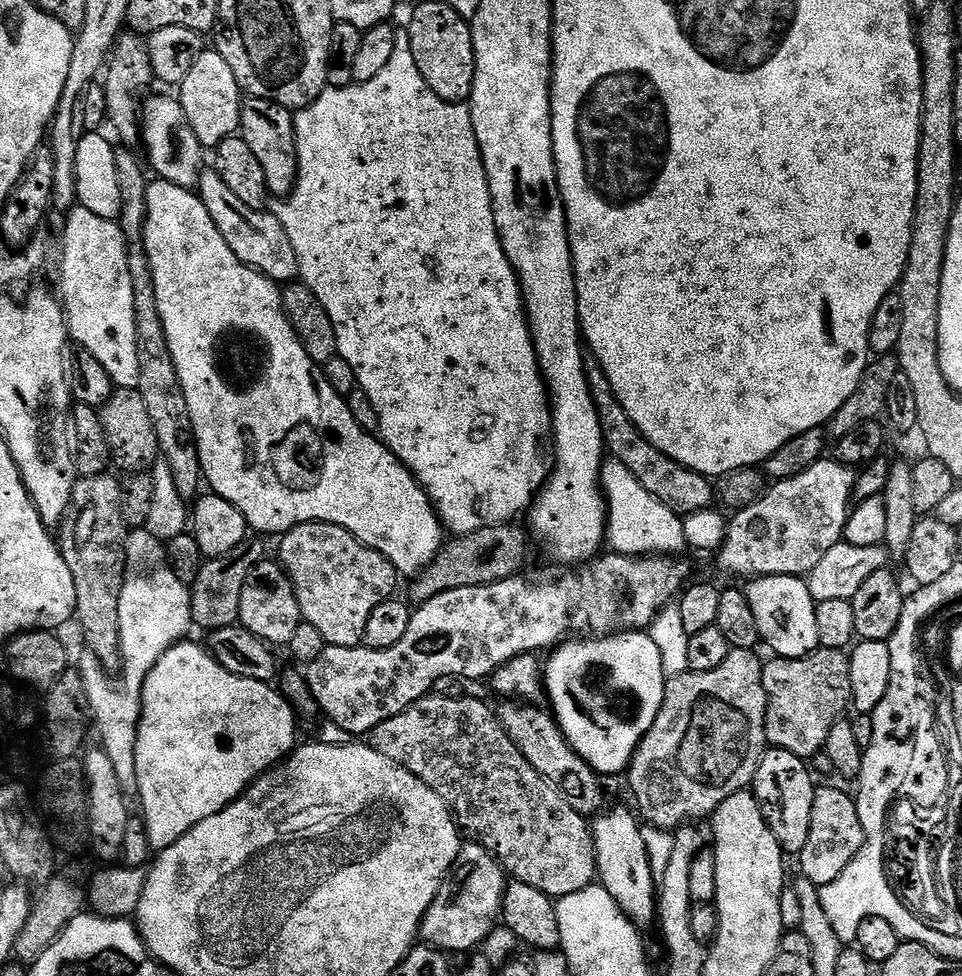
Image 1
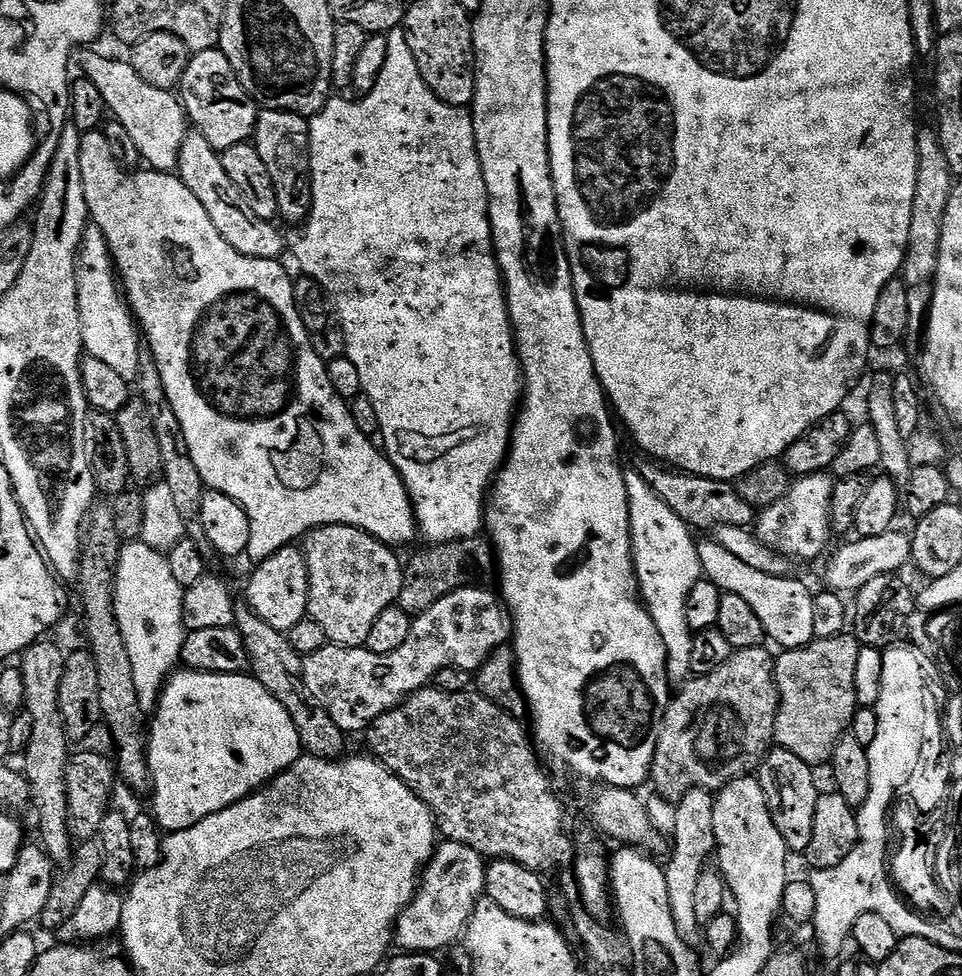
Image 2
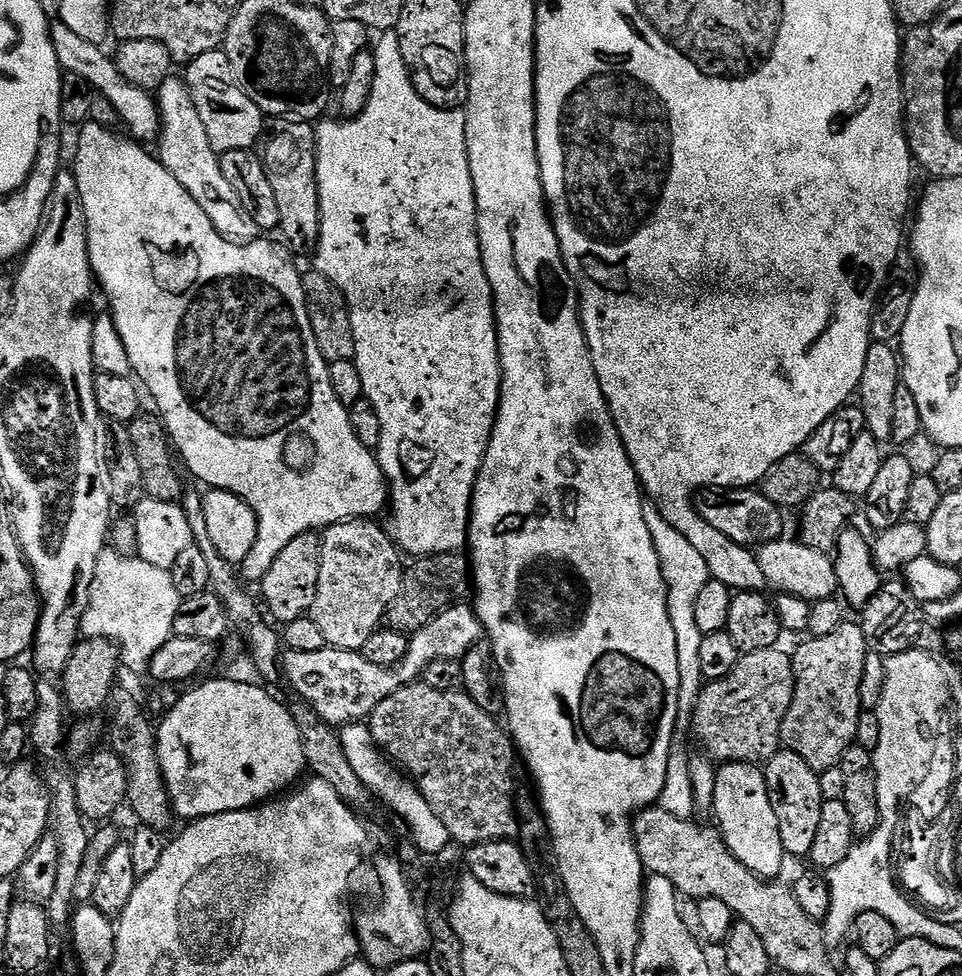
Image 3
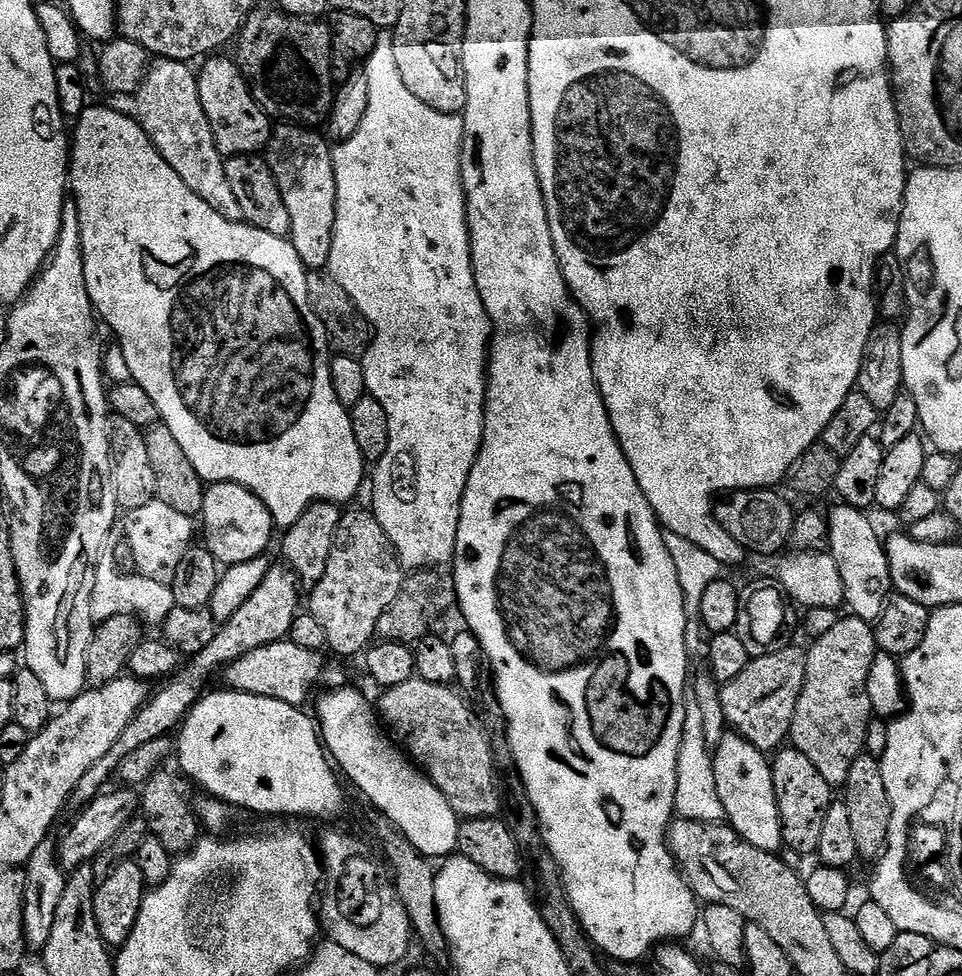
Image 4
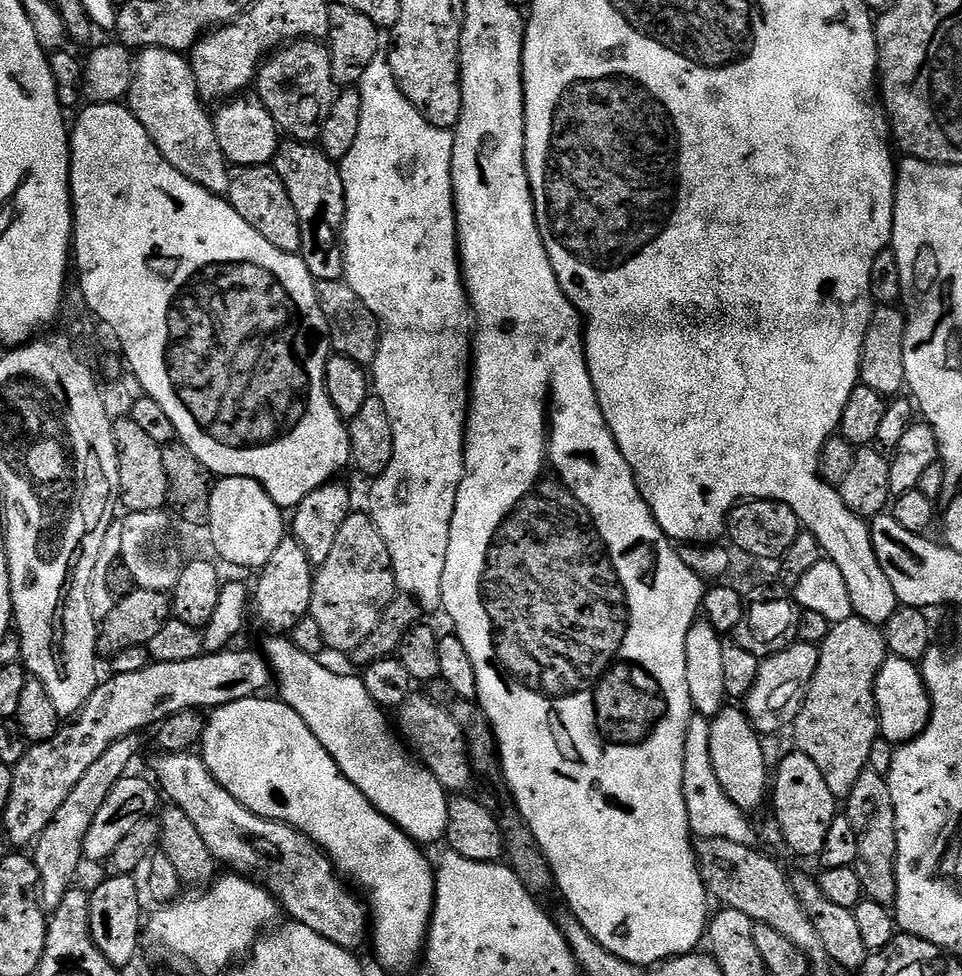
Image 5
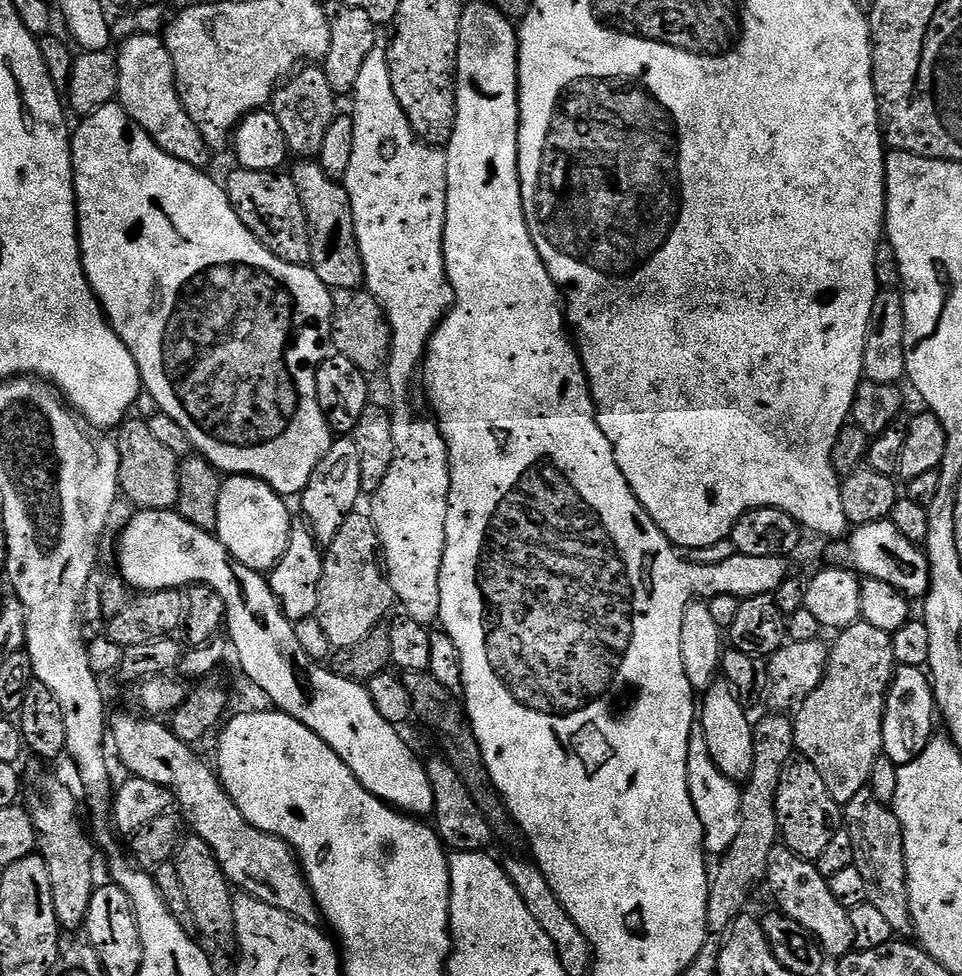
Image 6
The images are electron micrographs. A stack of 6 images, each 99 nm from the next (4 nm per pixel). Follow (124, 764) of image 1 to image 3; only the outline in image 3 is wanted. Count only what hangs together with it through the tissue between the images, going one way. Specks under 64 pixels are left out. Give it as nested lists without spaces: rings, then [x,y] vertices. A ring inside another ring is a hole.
[[[105,546],[96,559],[94,582],[90,586],[90,598],[80,619],[80,631],[87,638],[102,638],[116,641],[120,649],[123,667],[132,672],[147,673],[154,654],[174,635],[174,618],[180,609],[181,597],[174,590],[174,578],[166,569],[159,569],[149,562],[141,560],[138,555],[123,556],[116,549]]]

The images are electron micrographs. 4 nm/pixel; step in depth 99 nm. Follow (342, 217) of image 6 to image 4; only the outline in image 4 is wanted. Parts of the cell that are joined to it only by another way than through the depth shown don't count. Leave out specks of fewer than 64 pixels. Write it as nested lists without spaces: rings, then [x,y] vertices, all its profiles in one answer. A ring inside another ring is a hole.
[[[277,123],[268,139],[266,163],[274,174],[274,182],[278,182],[282,202],[286,202],[290,214],[288,236],[294,250],[298,250],[298,258],[302,258],[309,270],[324,270],[330,262],[330,246],[334,242],[336,183],[329,141],[316,132],[319,131],[308,126]]]

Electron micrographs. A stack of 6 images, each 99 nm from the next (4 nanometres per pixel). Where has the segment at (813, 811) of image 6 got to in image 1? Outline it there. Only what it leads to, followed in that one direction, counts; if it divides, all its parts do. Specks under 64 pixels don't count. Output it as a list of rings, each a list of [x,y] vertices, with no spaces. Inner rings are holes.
[[[769,747],[760,759],[756,777],[751,782],[750,792],[756,795],[758,811],[764,816],[764,823],[771,839],[780,843],[780,849],[786,854],[799,854],[802,846],[806,846],[806,834],[810,834],[810,810],[814,810],[814,794],[817,781],[812,781],[809,761],[803,760],[798,754],[790,754],[790,750]]]

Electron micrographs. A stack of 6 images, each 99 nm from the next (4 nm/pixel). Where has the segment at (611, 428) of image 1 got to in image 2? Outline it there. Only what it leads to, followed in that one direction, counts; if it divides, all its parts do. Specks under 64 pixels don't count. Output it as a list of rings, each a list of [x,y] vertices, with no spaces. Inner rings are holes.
[[[651,458],[640,459],[644,460],[634,464],[634,471],[642,478],[642,482],[646,482],[646,486],[650,486],[650,490],[654,490],[654,494],[658,494],[658,498],[662,498],[662,502],[666,502],[666,506],[670,506],[670,510],[674,510],[674,514],[678,514],[678,518],[682,518],[682,522],[688,524],[689,528],[715,530],[722,526],[746,529],[753,527],[758,515],[757,509],[752,508],[750,502],[746,502],[746,498],[742,498],[742,494],[738,494],[729,481],[677,474],[661,461]]]

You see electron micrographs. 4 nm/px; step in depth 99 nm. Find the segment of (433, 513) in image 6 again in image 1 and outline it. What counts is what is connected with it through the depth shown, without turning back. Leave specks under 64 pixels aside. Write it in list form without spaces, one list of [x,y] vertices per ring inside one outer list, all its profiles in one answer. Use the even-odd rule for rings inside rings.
[[[400,26],[396,28],[394,55],[376,77],[361,84],[353,82],[347,88],[325,88],[310,107],[299,109],[294,119],[298,178],[291,194],[277,203],[280,205],[274,208],[274,214],[278,222],[282,222],[282,230],[290,234],[290,246],[294,246],[294,254],[298,258],[299,279],[315,294],[318,302],[322,302],[326,314],[330,314],[330,322],[334,322],[337,353],[350,362],[358,387],[370,402],[374,402],[374,410],[378,410],[379,439],[422,485],[441,524],[449,533],[465,536],[486,526],[507,524],[523,517],[550,475],[546,441],[552,430],[552,410],[548,385],[544,383],[532,332],[528,328],[528,316],[524,313],[520,280],[502,250],[494,222],[492,195],[478,138],[474,134],[471,107],[467,103],[446,102],[426,86],[418,70],[418,62],[414,62],[414,50],[410,50],[408,29]]]

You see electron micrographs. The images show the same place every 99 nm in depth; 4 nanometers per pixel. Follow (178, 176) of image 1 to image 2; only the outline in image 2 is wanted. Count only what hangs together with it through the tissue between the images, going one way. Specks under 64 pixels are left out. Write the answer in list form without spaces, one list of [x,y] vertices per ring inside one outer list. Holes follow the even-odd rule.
[[[84,50],[80,56],[83,79],[94,82],[106,102],[111,119],[118,121],[138,146],[141,161],[151,171],[175,173],[182,142],[190,131],[190,121],[175,91],[158,90],[150,82],[142,82],[127,59],[111,60],[96,50]]]

